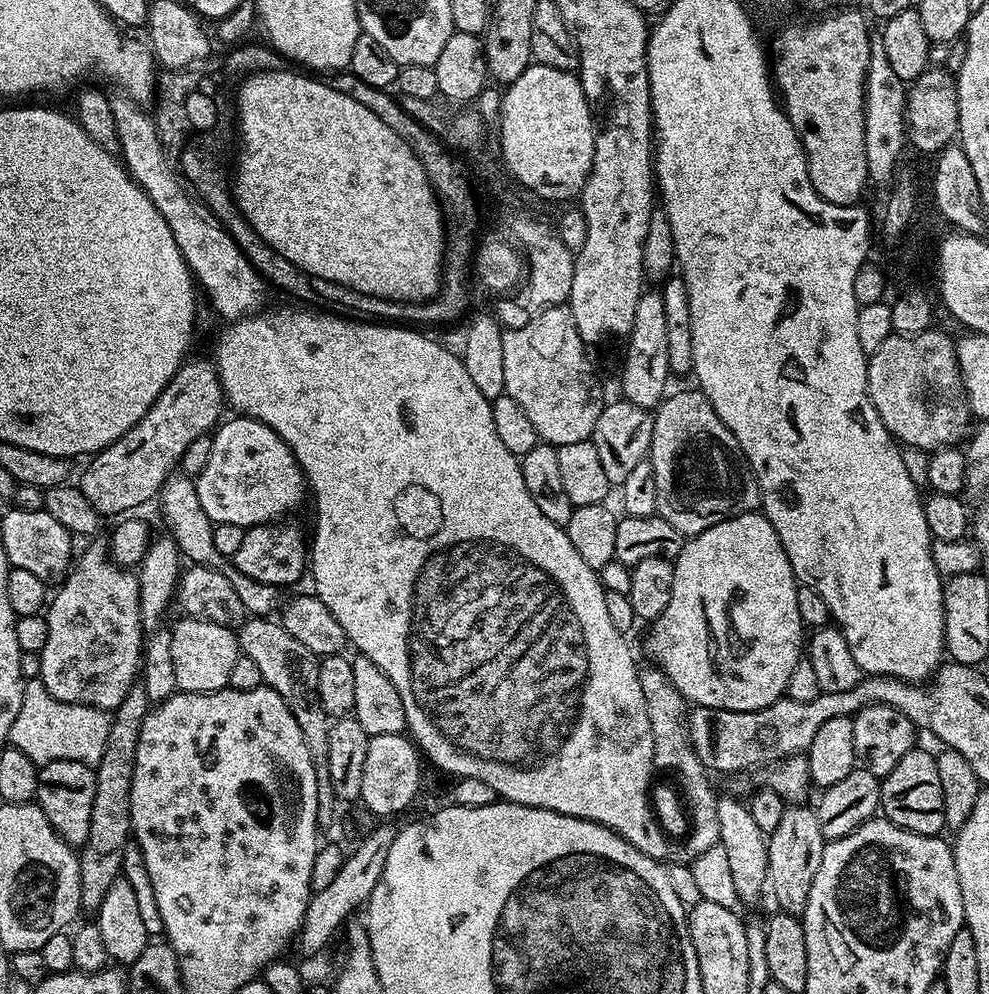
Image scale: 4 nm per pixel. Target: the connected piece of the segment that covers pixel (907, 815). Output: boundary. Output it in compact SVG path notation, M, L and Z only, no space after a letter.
M923 746L910 749L902 758L902 762L898 762L898 766L894 766L894 770L890 770L890 774L881 779L880 812L882 813L883 819L894 822L898 826L902 826L914 834L939 836L945 831L946 825L944 823L944 803L942 802L942 782L938 775L938 762L931 751L928 753Z

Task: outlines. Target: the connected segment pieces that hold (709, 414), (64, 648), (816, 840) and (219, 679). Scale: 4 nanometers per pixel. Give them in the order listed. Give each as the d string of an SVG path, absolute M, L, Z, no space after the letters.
M699 390L693 392L676 392L665 395L655 409L652 421L652 473L654 487L658 489L656 510L659 516L674 530L678 530L686 538L697 536L702 530L714 526L718 522L726 522L738 514L755 512L761 507L760 483L752 472L748 459L738 446L738 438L730 434L730 430L718 418L714 406L710 406L708 397Z
M107 543L92 544L81 556L79 553L74 570L69 571L57 588L60 589L54 592L46 608L48 629L45 645L38 653L38 678L49 694L62 702L105 710L117 708L132 685L137 683L142 649L146 643L146 633L140 625L139 579L112 559Z
M788 806L778 822L778 830L767 837L768 841L768 882L770 896L776 899L776 908L781 913L803 917L806 902L810 898L810 886L814 886L814 874L822 862L825 838L818 826L815 811L808 806Z
M181 618L171 625L174 678L181 692L220 694L228 688L230 669L242 655L237 633L231 627L208 620Z

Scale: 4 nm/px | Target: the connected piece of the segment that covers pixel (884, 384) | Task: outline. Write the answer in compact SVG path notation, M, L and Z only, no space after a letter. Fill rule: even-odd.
M929 330L917 336L897 336L893 334L878 346L878 350L868 356L868 393L874 410L878 410L880 420L886 426L888 435L901 445L921 448L929 454L939 448L959 445L969 435L968 419L973 419L965 396L963 378L960 376L959 359L956 356L954 340L944 332Z

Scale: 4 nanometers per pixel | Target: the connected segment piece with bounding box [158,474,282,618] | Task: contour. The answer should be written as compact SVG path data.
M183 474L169 476L167 482L160 487L159 504L160 512L164 515L165 522L168 523L169 529L167 528L167 531L175 540L176 545L180 547L181 557L193 565L219 569L221 574L229 580L230 585L233 586L249 617L262 616L268 618L273 615L272 611L276 607L276 611L281 607L281 589L277 585L254 582L252 578L246 578L246 574L242 574L235 566L226 562L225 556L218 554L218 550L214 547L214 534L212 533L214 525L211 518L206 514L206 510L202 510L202 502L198 502L198 490L193 477Z

